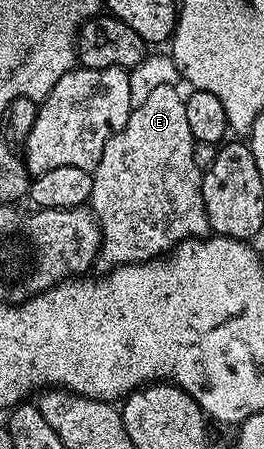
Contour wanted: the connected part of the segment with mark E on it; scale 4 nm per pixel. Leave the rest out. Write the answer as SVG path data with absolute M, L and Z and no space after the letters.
M177 85L155 87L143 103L134 105L123 131L107 139L103 159L99 159L99 167L92 171L93 186L88 204L101 228L101 251L95 262L101 271L118 265L133 265L136 261L151 261L172 251L183 241L201 239L210 232L201 190L203 170L195 167L195 142L187 123L185 97L179 90Z

